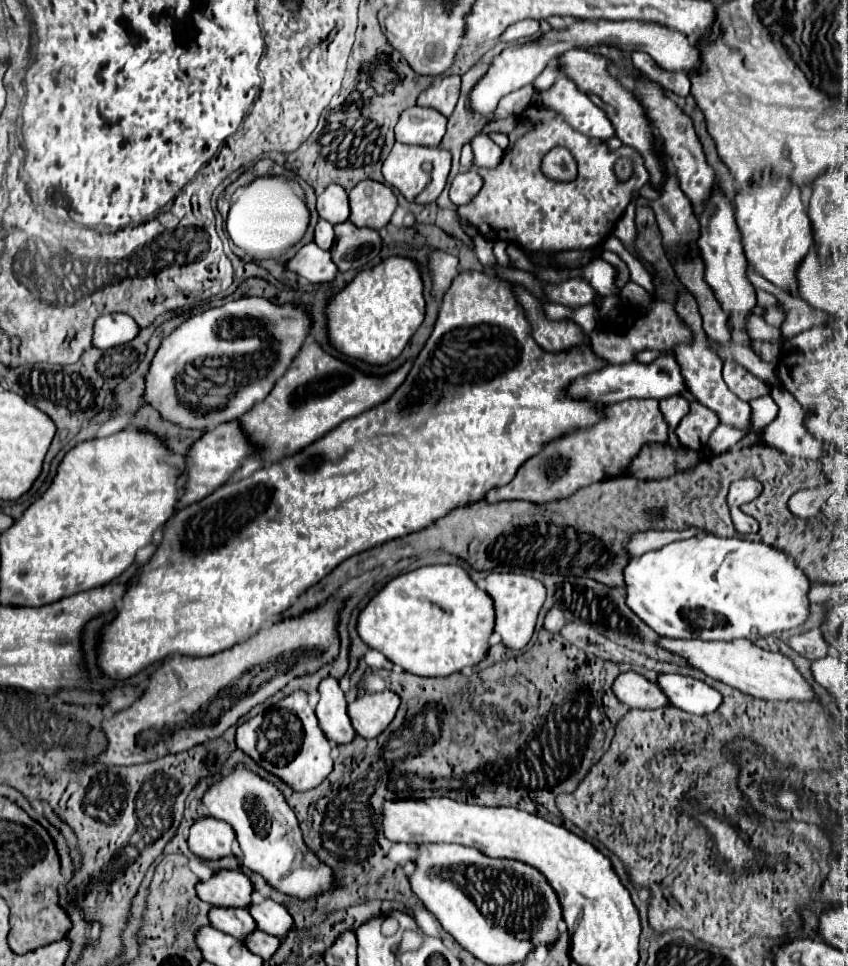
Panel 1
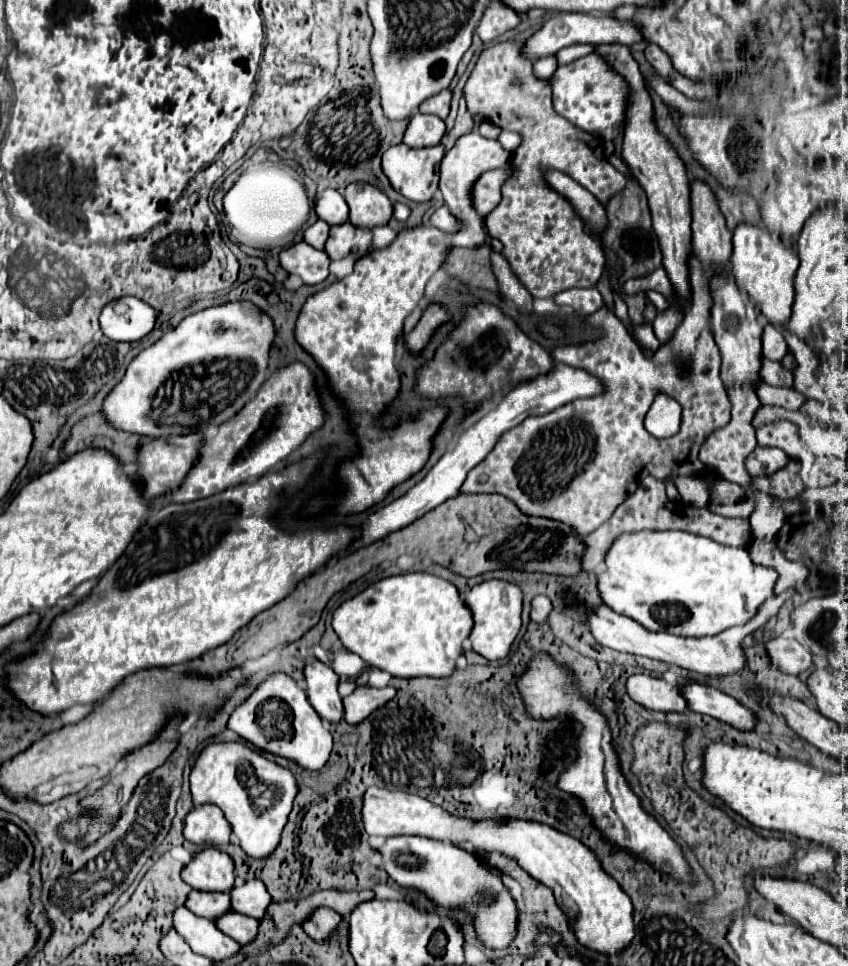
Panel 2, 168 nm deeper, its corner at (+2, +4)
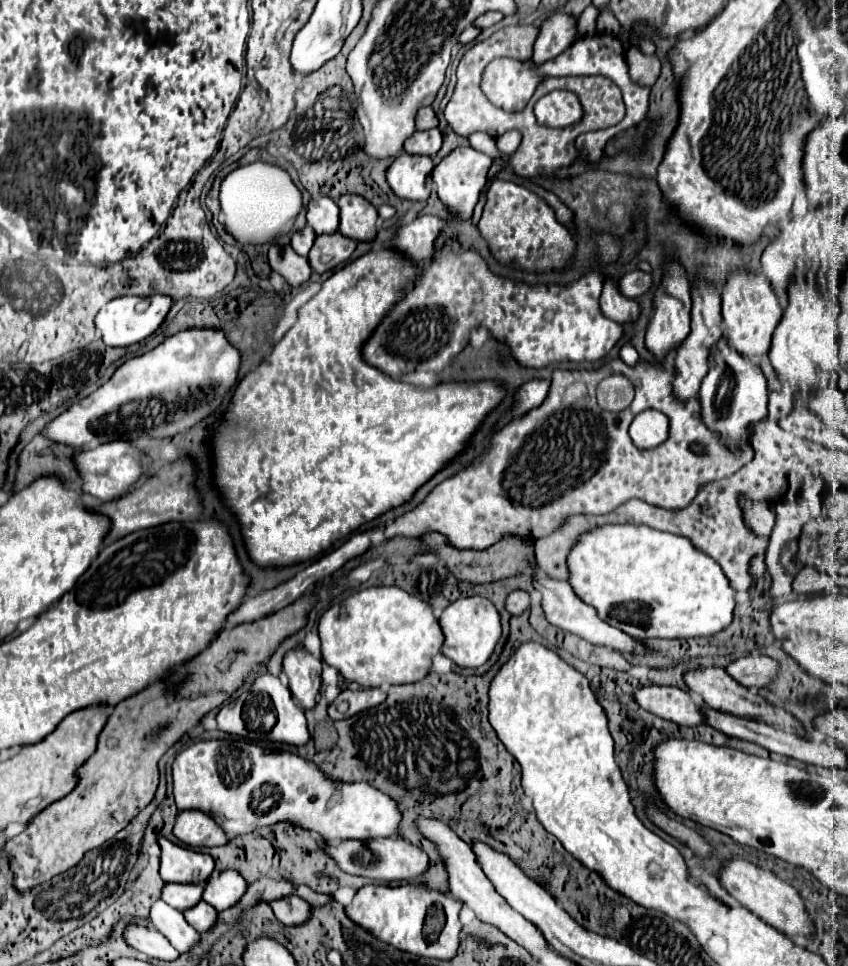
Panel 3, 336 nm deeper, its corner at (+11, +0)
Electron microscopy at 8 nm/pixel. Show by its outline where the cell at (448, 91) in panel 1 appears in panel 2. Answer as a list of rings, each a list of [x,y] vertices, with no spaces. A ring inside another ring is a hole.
[[[445,89],[437,97],[431,97],[429,101],[425,101],[425,105],[421,105],[419,111],[427,113],[427,115],[437,115],[437,117],[445,119],[449,115],[449,101],[451,101],[451,91]]]

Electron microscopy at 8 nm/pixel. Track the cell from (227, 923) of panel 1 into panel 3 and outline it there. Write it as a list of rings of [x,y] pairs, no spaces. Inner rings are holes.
[[[166,883],[162,889],[162,901],[166,901],[170,907],[184,911],[192,909],[196,901],[202,899],[202,885],[182,885],[182,883]]]

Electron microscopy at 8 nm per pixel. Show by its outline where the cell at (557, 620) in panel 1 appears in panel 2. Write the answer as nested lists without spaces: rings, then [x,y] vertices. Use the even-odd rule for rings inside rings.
[[[537,595],[537,597],[533,597],[533,601],[531,601],[531,621],[537,621],[537,623],[543,623],[545,621],[545,615],[549,615],[551,613],[551,601],[549,601],[549,597],[545,597],[545,595]]]

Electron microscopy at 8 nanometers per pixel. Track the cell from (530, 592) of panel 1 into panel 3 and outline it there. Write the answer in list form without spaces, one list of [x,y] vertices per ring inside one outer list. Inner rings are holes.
[[[462,597],[448,605],[440,617],[442,631],[446,635],[442,653],[452,659],[460,667],[480,667],[484,665],[490,655],[494,653],[496,643],[502,637],[502,623],[500,623],[500,613],[496,611],[494,603],[486,597]]]

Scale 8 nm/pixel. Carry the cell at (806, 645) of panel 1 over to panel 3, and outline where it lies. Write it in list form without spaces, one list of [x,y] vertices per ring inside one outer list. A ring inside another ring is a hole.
[[[746,655],[726,667],[728,675],[750,689],[762,689],[774,683],[778,669],[780,663],[768,655]]]

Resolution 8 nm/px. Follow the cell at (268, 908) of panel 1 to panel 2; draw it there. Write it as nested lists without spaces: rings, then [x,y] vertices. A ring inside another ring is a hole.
[[[257,879],[231,889],[231,909],[253,919],[261,919],[261,913],[265,913],[265,905],[269,905],[269,901],[271,897],[265,885],[261,885]]]

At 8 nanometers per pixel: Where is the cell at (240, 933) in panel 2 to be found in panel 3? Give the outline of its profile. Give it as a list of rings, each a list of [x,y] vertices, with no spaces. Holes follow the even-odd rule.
[[[200,901],[196,907],[184,911],[184,917],[186,917],[186,921],[188,921],[198,933],[206,933],[206,931],[210,931],[210,929],[216,925],[216,921],[218,921],[218,911],[212,909],[212,905]]]

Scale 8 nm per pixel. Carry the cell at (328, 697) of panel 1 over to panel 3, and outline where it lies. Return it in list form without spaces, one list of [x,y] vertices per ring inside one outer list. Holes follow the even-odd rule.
[[[294,649],[284,657],[284,673],[288,677],[292,697],[300,703],[300,707],[306,711],[314,709],[322,687],[322,661],[304,649]]]

